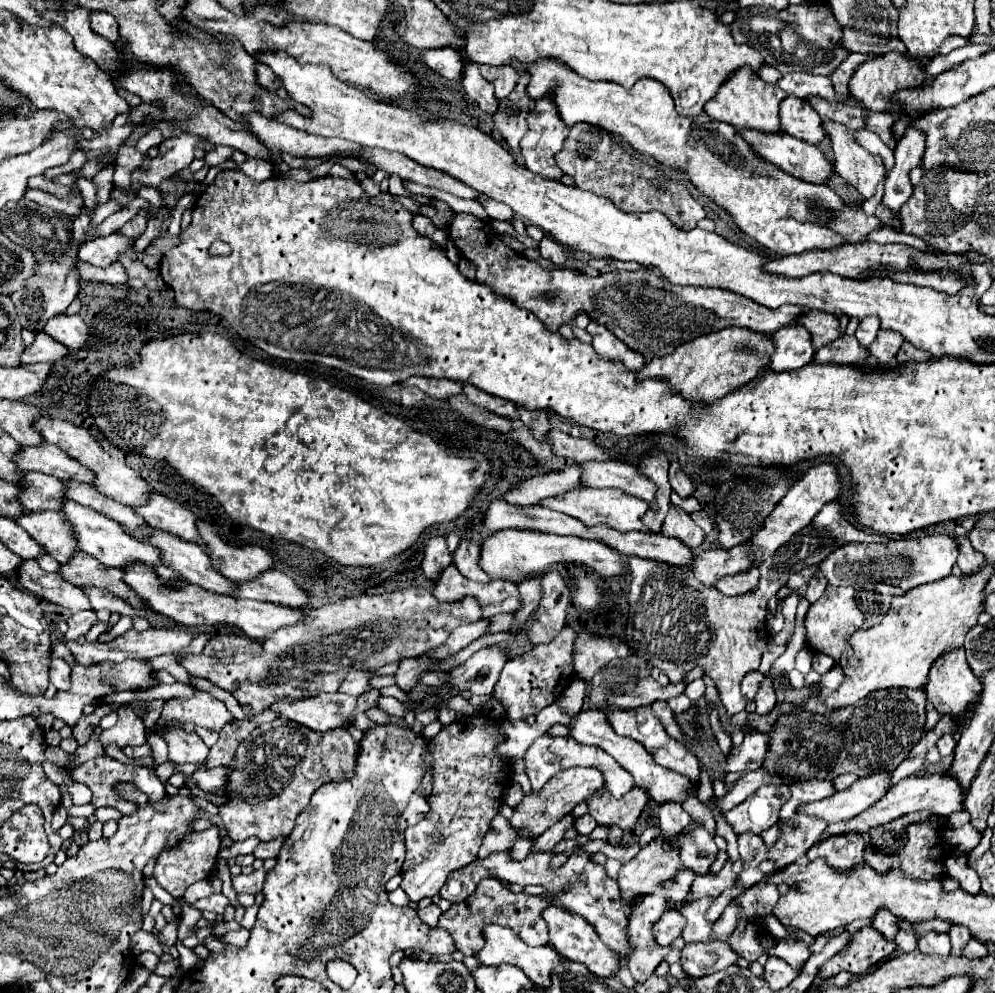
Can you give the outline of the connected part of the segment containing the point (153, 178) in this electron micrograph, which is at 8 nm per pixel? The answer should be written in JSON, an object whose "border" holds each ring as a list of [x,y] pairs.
{"border":[[[182,132],[176,138],[164,140],[160,144],[160,156],[156,156],[150,164],[148,170],[134,170],[132,174],[132,192],[136,192],[140,186],[152,186],[156,188],[162,178],[168,178],[176,172],[182,172],[184,168],[190,166],[194,160],[194,148],[196,144],[204,144],[206,138],[194,136],[190,132]]]}

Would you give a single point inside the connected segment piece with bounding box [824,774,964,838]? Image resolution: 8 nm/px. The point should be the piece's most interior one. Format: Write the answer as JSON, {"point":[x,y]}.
{"point":[940,794]}

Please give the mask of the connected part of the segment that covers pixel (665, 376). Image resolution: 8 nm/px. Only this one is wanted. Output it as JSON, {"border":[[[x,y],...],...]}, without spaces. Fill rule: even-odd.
{"border":[[[726,328],[722,332],[690,340],[690,344],[678,346],[670,356],[654,358],[646,368],[642,368],[642,372],[638,372],[638,380],[668,380],[672,394],[680,394],[698,408],[698,404],[710,404],[752,382],[756,372],[766,366],[766,352],[770,352],[770,340],[766,340],[766,334],[746,332],[744,328]]]}

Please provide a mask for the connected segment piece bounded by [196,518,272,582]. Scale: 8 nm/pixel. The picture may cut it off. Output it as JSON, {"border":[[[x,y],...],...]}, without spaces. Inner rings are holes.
{"border":[[[196,518],[198,534],[212,566],[232,582],[250,580],[272,568],[272,556],[262,546],[234,546],[222,540],[216,530],[202,518]]]}

